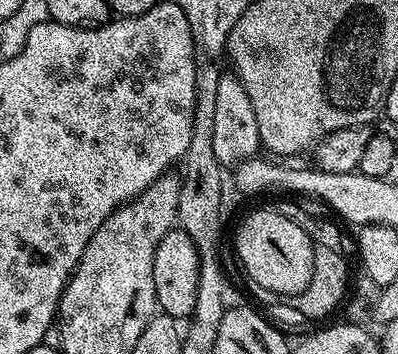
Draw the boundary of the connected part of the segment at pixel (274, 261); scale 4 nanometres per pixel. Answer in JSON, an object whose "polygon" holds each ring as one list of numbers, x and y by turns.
{"polygon":[[276,208,254,210,238,226,238,235,234,238,234,250,246,269,246,274,262,290,270,294,289,296,304,292,312,280,314,263,314,241,288,216]]}

